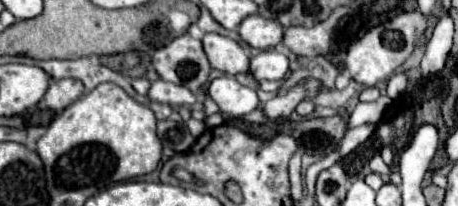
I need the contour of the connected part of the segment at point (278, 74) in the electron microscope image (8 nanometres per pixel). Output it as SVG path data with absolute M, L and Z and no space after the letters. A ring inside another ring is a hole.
M268 49L260 51L250 59L250 73L256 79L284 79L288 73L288 59L286 55Z

